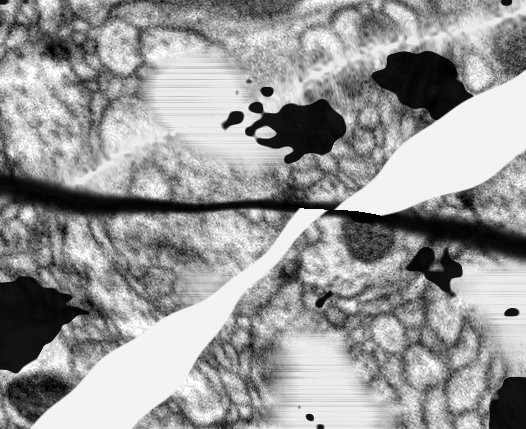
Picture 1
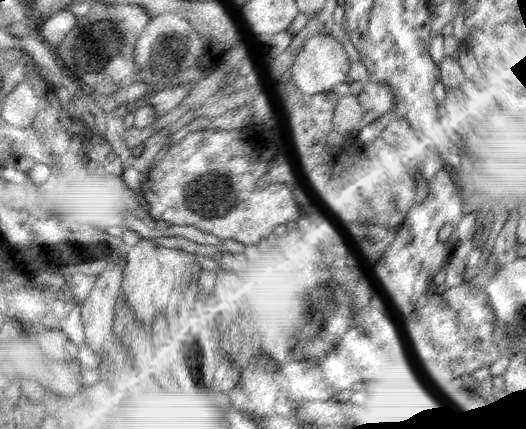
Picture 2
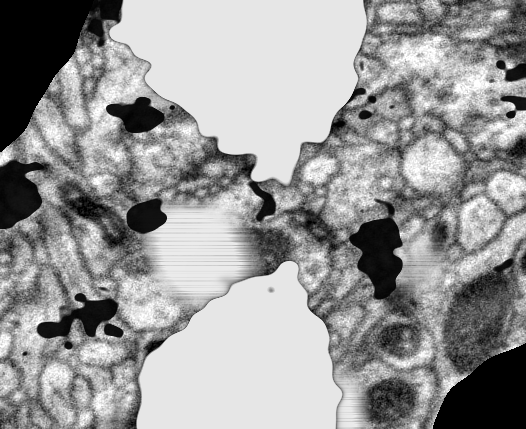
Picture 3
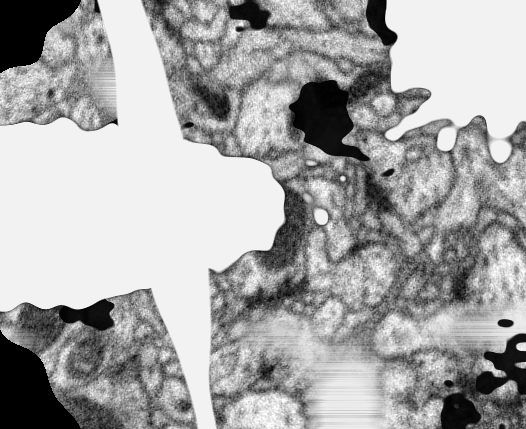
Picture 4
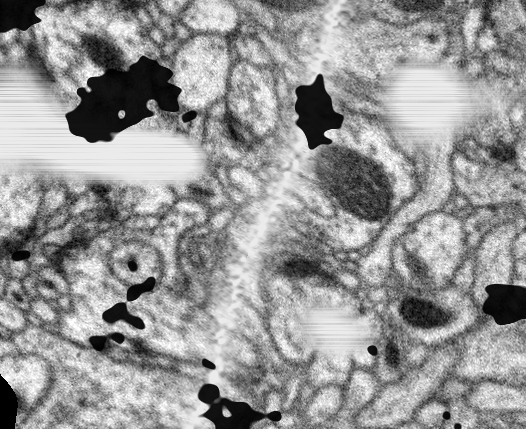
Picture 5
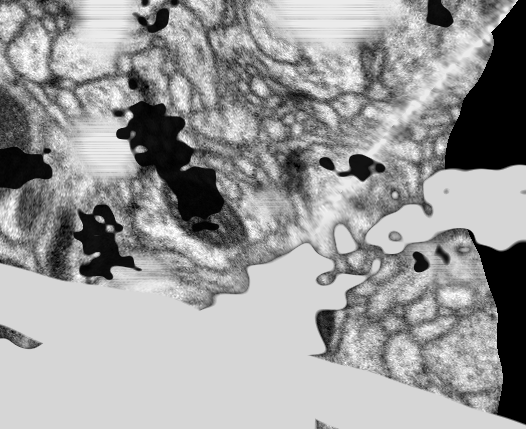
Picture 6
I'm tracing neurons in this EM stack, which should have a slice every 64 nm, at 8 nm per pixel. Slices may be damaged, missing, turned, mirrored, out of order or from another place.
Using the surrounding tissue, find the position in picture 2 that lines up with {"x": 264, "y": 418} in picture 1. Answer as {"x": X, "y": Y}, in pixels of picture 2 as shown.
{"x": 361, "y": 337}

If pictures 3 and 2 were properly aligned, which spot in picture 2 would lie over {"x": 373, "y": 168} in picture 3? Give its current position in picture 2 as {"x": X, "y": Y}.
{"x": 301, "y": 114}

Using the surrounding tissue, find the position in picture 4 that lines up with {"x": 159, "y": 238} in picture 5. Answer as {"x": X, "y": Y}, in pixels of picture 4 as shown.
{"x": 437, "y": 341}

